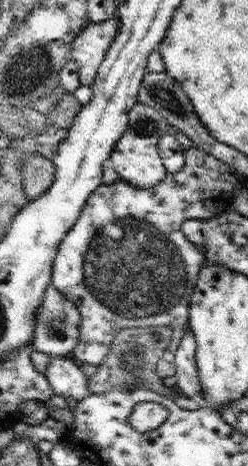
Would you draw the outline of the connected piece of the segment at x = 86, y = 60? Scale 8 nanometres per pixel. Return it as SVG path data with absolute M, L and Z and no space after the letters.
M116 17L101 24L88 21L83 32L73 40L71 56L80 66L79 82L81 86L91 86L97 71L109 52L119 31L119 20Z

